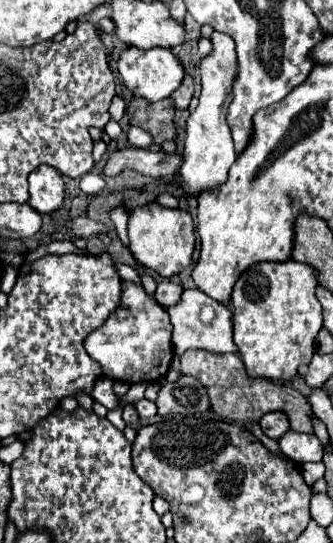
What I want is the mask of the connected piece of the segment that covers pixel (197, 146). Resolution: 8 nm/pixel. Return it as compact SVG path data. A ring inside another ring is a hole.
M214 32L212 36L214 50L210 56L206 56L200 62L202 72L202 94L200 102L194 114L188 116L186 126L186 146L182 152L182 166L178 170L180 176L180 188L184 190L184 196L200 196L206 190L214 190L226 182L228 170L236 160L234 142L230 136L230 128L226 122L226 110L230 102L230 82L236 74L236 52L234 52L234 40L222 32Z

